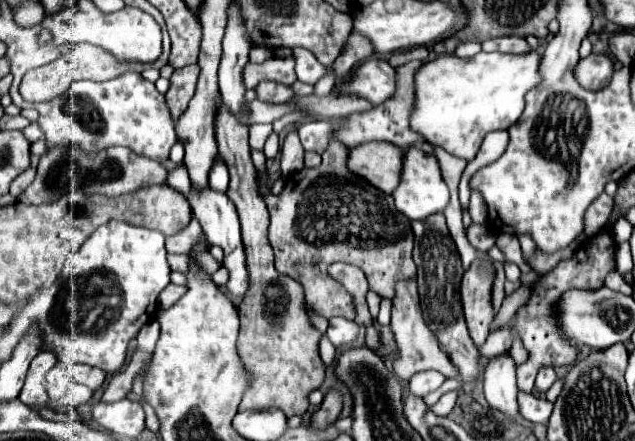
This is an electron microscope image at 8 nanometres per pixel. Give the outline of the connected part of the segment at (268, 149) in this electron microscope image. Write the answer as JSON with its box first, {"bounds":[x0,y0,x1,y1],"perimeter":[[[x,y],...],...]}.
{"bounds":[265,133,279,159],"perimeter":[[[271,133],[267,143],[265,143],[265,157],[267,159],[275,159],[279,155],[279,139],[277,139],[277,133]]]}

